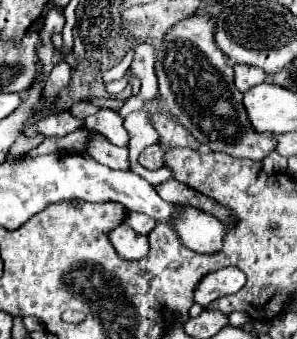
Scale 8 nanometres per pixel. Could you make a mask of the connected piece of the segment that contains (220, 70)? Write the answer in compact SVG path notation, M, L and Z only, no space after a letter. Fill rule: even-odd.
M208 16L186 18L166 32L164 42L166 50L158 50L158 62L156 62L162 108L168 110L200 144L210 146L210 150L214 152L226 152L234 158L250 158L250 160L264 160L270 152L274 152L276 138L270 136L270 132L254 132L254 128L250 128L246 108L242 108L242 92L238 92L234 86L234 70L226 62L226 54L214 42L212 20Z

